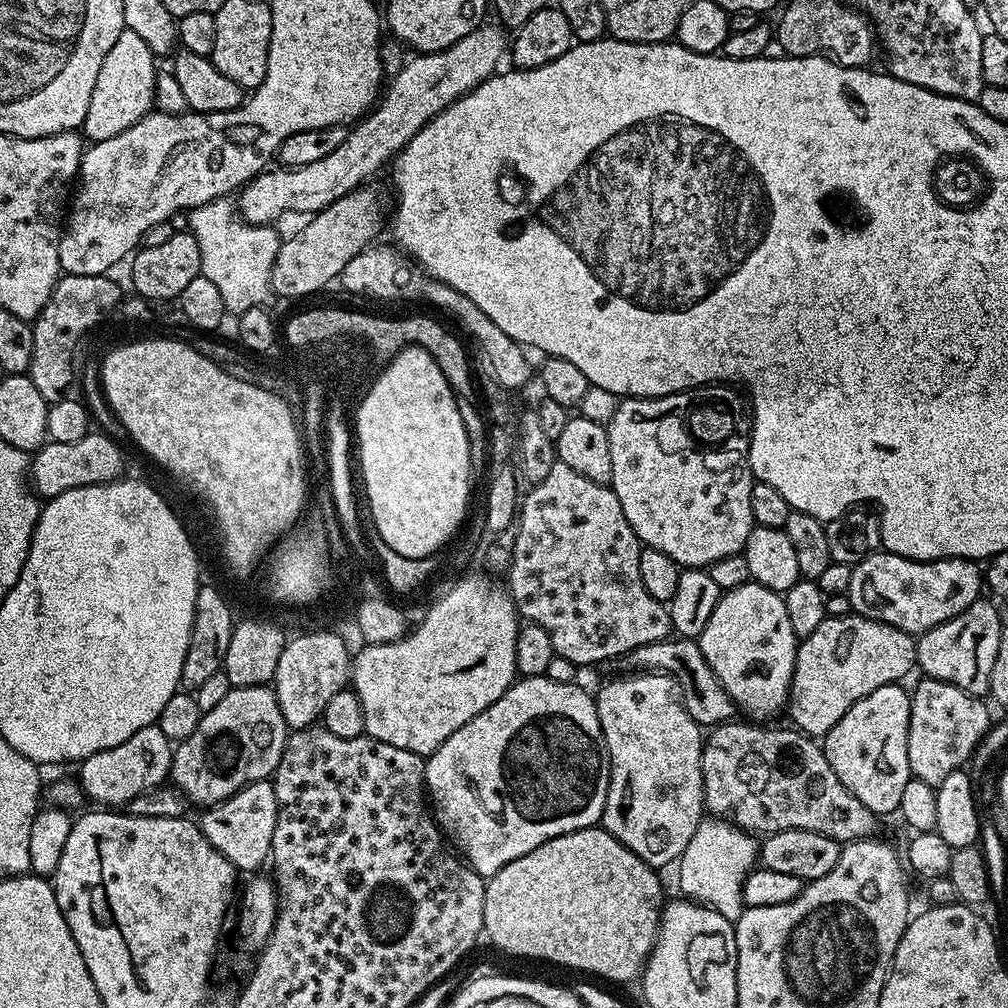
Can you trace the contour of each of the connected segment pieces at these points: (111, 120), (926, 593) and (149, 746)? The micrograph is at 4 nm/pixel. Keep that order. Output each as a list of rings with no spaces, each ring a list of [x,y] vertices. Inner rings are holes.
[[[127,30],[118,34],[118,42],[114,42],[106,58],[102,58],[102,70],[98,70],[98,82],[94,82],[94,94],[90,94],[90,110],[86,110],[82,125],[83,135],[89,141],[114,138],[153,111],[156,63],[157,57],[137,34]]]
[[[877,550],[853,567],[847,595],[857,615],[919,636],[966,610],[981,597],[983,588],[981,567],[973,560],[910,560]]]
[[[151,724],[138,730],[138,734],[130,734],[126,742],[83,760],[79,765],[78,783],[84,789],[85,797],[96,803],[93,805],[126,806],[138,798],[138,794],[161,787],[169,779],[173,751],[173,741],[168,740],[156,724]]]

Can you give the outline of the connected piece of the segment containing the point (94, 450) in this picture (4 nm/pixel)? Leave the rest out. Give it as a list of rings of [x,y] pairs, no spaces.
[[[92,430],[79,442],[48,442],[37,448],[30,460],[30,484],[37,497],[51,498],[66,490],[78,490],[78,486],[119,480],[123,468],[124,456],[119,446],[110,437]]]

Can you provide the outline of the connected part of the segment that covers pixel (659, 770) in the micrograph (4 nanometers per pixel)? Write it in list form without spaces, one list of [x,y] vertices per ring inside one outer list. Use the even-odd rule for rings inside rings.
[[[640,672],[639,674],[628,674],[632,676],[620,676],[617,680],[608,680],[597,692],[594,692],[598,718],[604,735],[604,747],[608,753],[608,793],[606,794],[606,806],[602,817],[602,826],[611,836],[618,838],[622,846],[629,848],[642,862],[646,862],[651,868],[663,870],[668,863],[679,861],[680,856],[686,850],[686,842],[694,838],[694,830],[700,825],[705,815],[704,807],[704,783],[702,782],[702,762],[700,751],[704,748],[701,725],[694,722],[694,718],[684,708],[683,703],[674,691],[674,684],[669,677],[655,672]]]

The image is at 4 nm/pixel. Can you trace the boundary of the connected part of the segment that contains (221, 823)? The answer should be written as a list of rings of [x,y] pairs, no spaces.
[[[271,779],[247,784],[220,804],[211,805],[205,812],[208,813],[198,820],[202,834],[210,846],[214,846],[214,850],[225,856],[237,870],[252,874],[269,863],[274,826],[278,822],[278,802]]]

